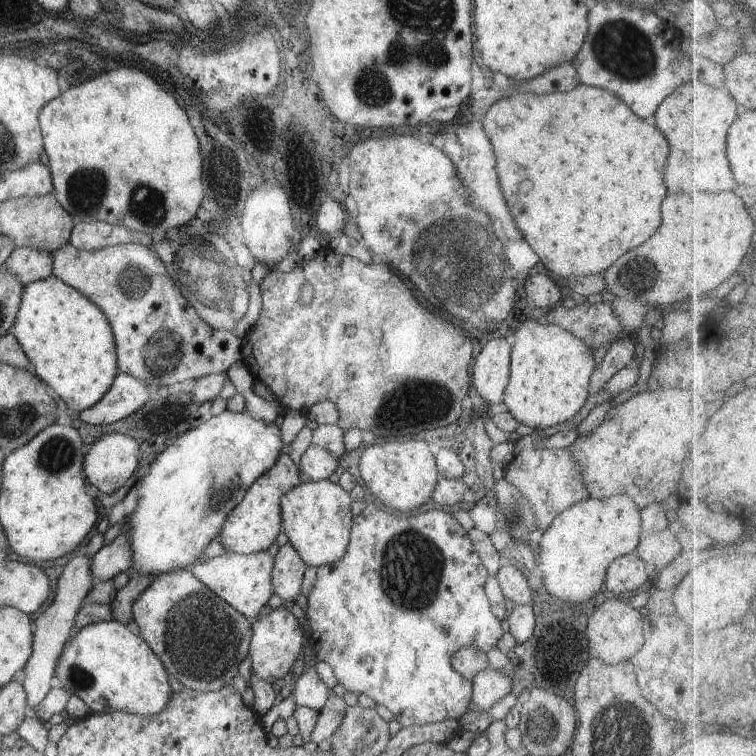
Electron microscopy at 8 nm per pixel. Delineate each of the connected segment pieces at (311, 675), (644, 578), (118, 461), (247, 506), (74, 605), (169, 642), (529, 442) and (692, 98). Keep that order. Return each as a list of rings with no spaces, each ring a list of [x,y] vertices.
[[[316,667],[305,668],[294,682],[294,702],[296,706],[306,707],[320,712],[326,706],[330,689],[316,674]]]
[[[634,554],[616,558],[606,570],[604,586],[618,597],[636,594],[640,587],[653,577],[646,573],[644,564],[645,562]]]
[[[110,433],[94,441],[90,452],[84,455],[84,474],[87,484],[94,484],[100,492],[112,494],[121,488],[126,480],[134,474],[141,461],[141,450],[138,441],[122,433]]]
[[[280,455],[276,464],[250,485],[244,500],[226,516],[226,522],[217,539],[227,553],[249,555],[262,551],[273,551],[276,538],[283,531],[280,499],[300,483],[300,472],[292,458],[289,455]]]
[[[76,556],[64,563],[64,570],[58,578],[54,602],[44,613],[38,616],[34,621],[32,652],[28,662],[24,665],[24,680],[22,686],[26,692],[29,712],[44,700],[44,697],[55,685],[55,672],[62,649],[66,646],[71,637],[72,626],[76,614],[82,607],[82,602],[86,594],[90,592],[92,586],[92,572],[90,572],[91,559],[83,556]]]
[[[189,569],[156,575],[150,586],[134,601],[132,614],[133,621],[140,628],[139,636],[142,640],[145,640],[154,654],[160,658],[168,674],[176,676],[178,682],[190,690],[214,692],[231,684],[234,676],[239,673],[238,666],[249,653],[254,620],[242,616],[225,600],[216,596]]]
[[[536,432],[513,438],[517,451],[514,460],[503,467],[503,478],[514,488],[518,488],[518,492],[522,492],[522,496],[530,501],[537,525],[545,531],[560,512],[574,506],[578,501],[586,500],[589,497],[588,490],[582,482],[578,462],[572,458],[570,447],[544,448],[542,440],[545,438]]]
[[[681,84],[656,109],[651,121],[669,142],[663,182],[669,193],[732,192],[739,187],[729,157],[729,134],[741,104],[729,89],[706,84]]]

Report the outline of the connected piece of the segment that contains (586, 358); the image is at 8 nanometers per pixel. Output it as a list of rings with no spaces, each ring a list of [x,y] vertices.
[[[534,319],[520,322],[514,336],[516,340],[511,350],[510,376],[508,386],[504,389],[503,400],[508,412],[519,424],[526,424],[534,429],[550,428],[573,419],[588,398],[590,377],[598,366],[594,360],[594,348],[590,348],[584,340],[570,334],[561,326],[541,324]]]

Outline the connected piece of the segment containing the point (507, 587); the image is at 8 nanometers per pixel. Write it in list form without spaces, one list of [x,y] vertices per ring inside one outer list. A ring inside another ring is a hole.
[[[506,559],[496,574],[500,588],[506,598],[518,604],[532,604],[532,594],[528,588],[525,574],[518,570],[513,562]]]

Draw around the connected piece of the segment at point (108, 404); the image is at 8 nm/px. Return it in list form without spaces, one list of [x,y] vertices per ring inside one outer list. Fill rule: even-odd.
[[[119,372],[110,390],[92,408],[79,412],[79,420],[93,427],[109,425],[134,414],[146,402],[148,385]]]

